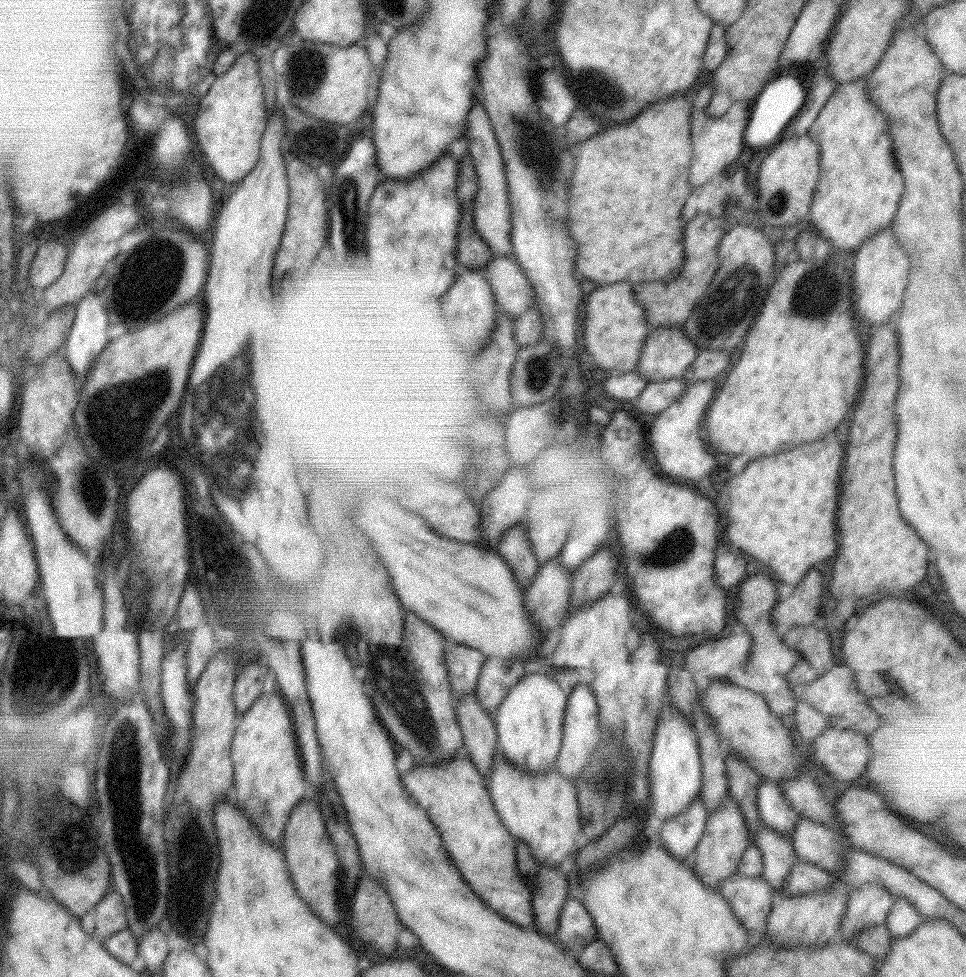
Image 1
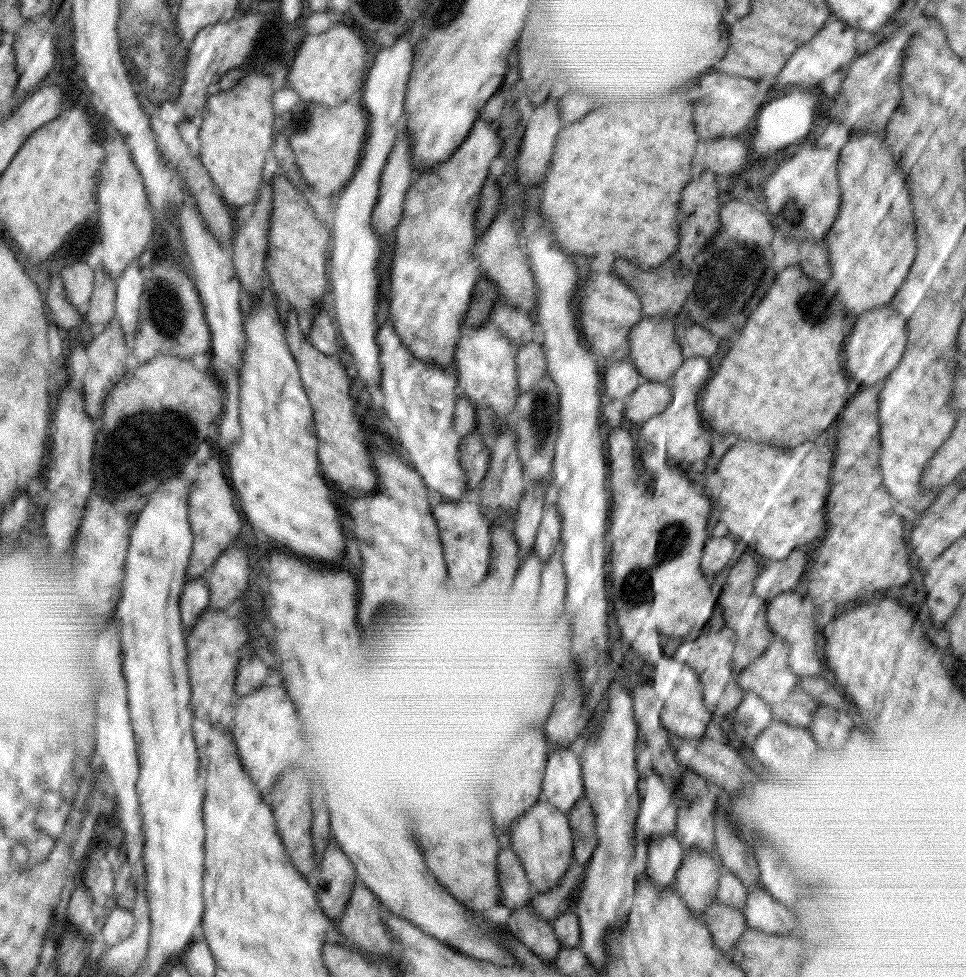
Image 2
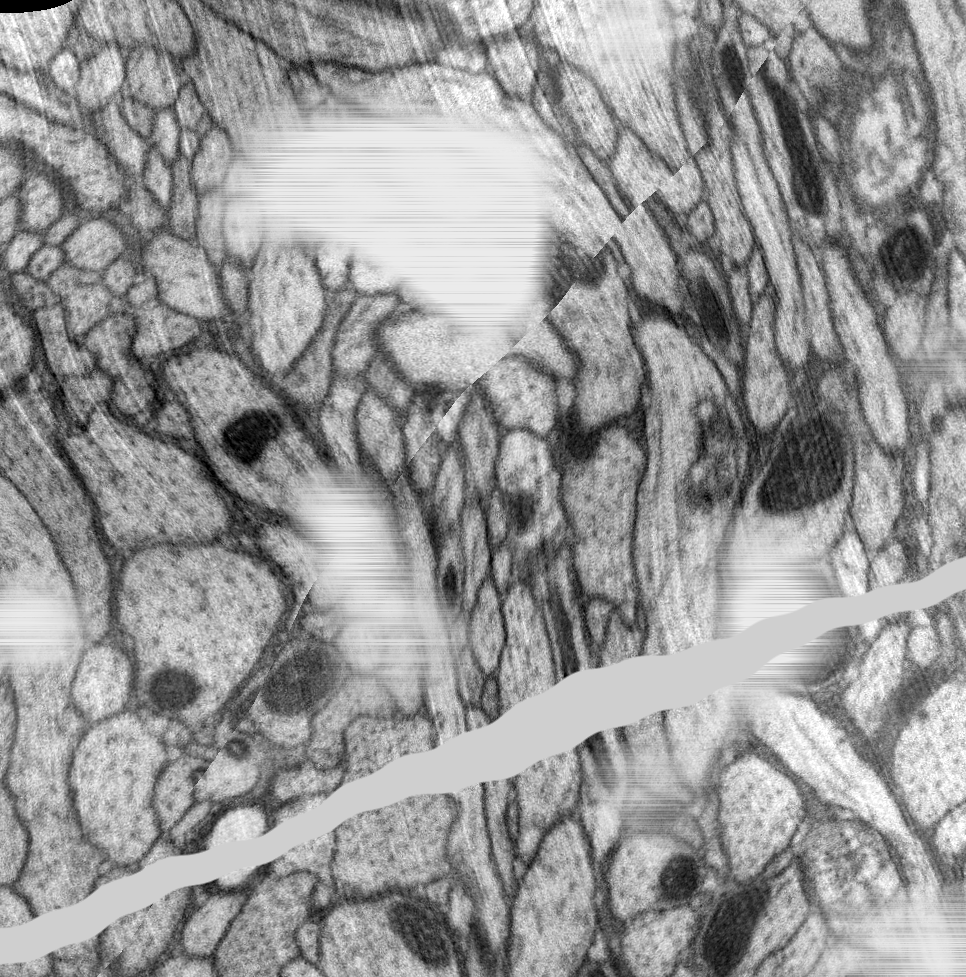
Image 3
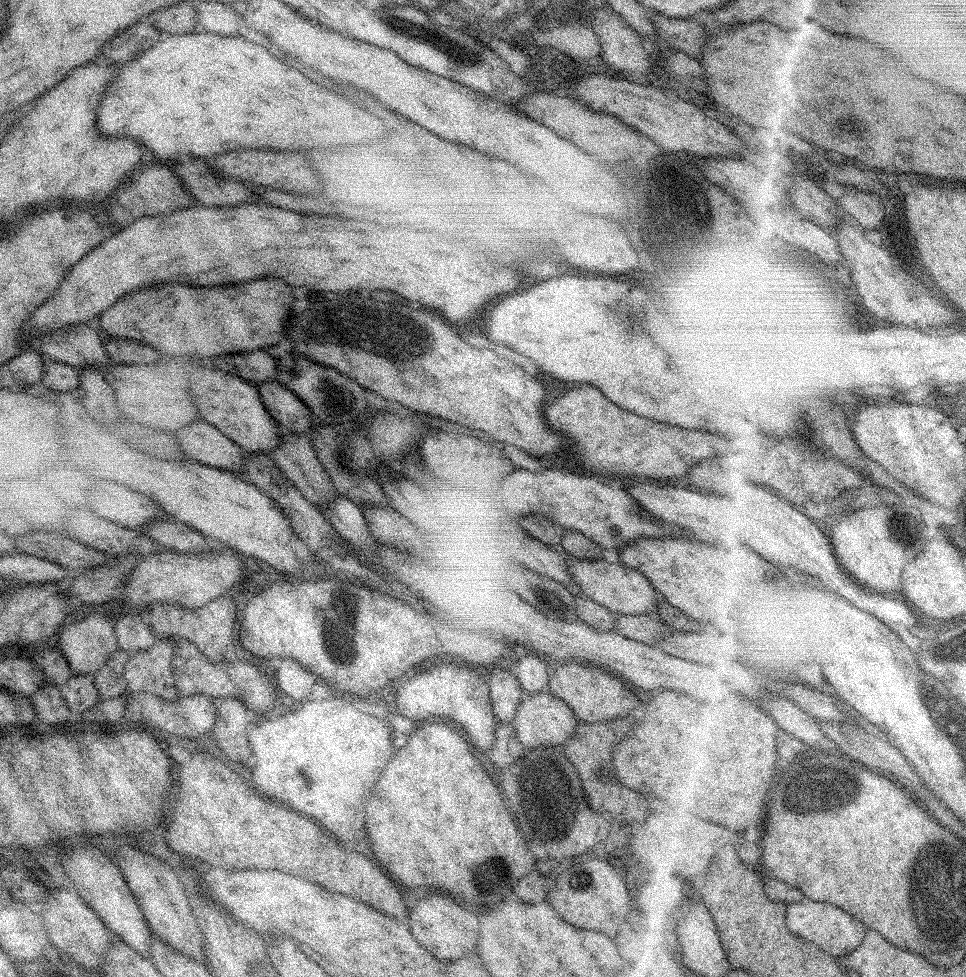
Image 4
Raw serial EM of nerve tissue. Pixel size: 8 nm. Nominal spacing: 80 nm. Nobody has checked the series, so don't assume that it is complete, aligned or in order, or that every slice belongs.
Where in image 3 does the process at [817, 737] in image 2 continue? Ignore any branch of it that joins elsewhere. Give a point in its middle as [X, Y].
[45, 261]

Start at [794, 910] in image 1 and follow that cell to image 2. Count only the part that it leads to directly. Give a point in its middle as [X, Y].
[772, 962]

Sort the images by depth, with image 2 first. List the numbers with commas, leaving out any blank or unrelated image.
2, 4, 3, 1

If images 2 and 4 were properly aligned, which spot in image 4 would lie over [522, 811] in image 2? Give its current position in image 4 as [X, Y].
[183, 388]

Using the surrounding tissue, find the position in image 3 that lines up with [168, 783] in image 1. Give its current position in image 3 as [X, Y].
[754, 149]

